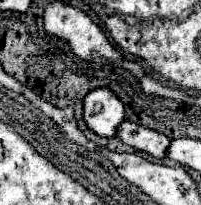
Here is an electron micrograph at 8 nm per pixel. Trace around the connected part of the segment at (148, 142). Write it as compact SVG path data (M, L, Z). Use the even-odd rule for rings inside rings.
M130 121L120 123L120 127L116 131L116 137L124 145L130 145L130 147L134 147L138 151L146 151L148 155L152 155L156 159L164 159L166 149L170 145L170 139L166 135L162 135L162 133L158 133L154 129L130 123Z

